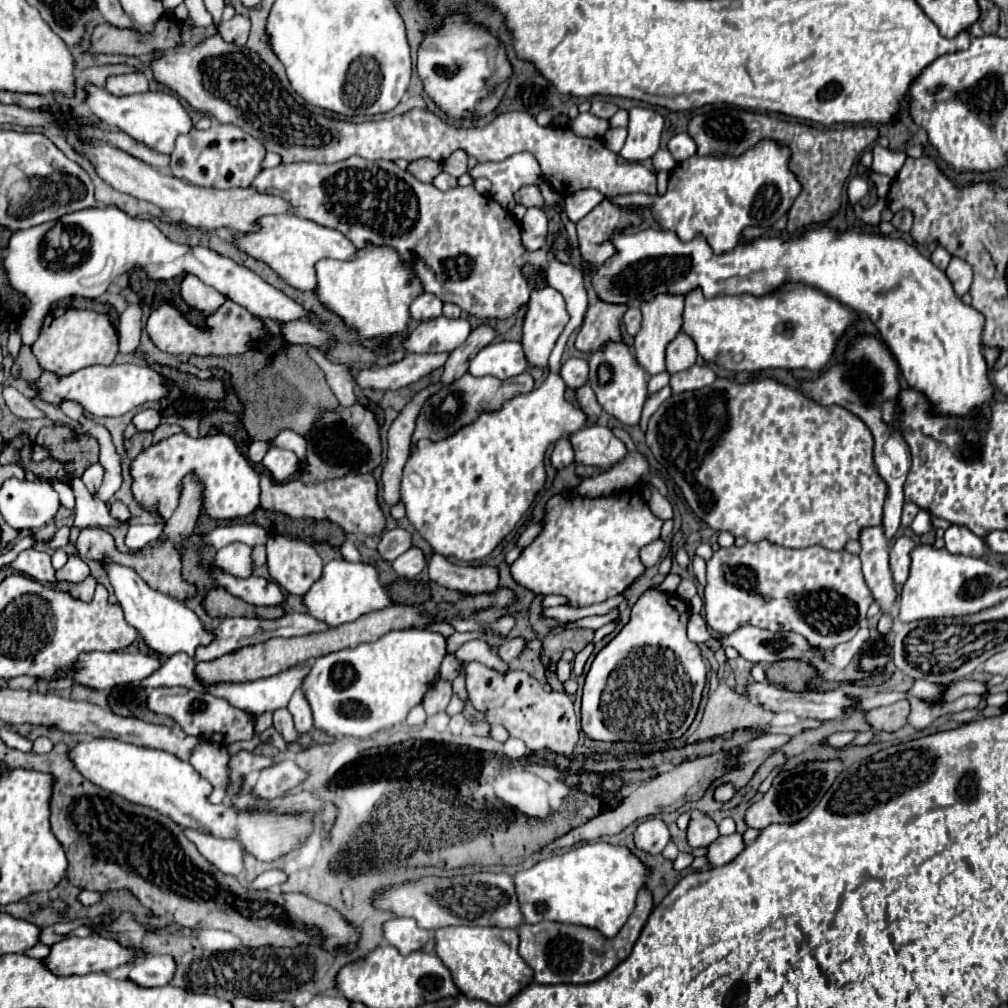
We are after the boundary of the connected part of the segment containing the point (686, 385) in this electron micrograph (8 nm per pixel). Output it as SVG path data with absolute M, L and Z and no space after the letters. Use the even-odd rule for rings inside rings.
M691 366L687 370L681 370L677 374L671 376L669 380L669 386L671 386L671 392L673 394L681 394L681 392L687 392L687 390L699 390L699 388L705 388L709 384L715 382L715 372L709 368L709 366Z

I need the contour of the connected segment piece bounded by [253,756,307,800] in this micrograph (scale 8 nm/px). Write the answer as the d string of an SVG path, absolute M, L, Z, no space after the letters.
M279 756L275 758L275 762L269 768L261 770L261 776L253 788L253 794L257 798L265 798L265 800L273 800L281 794L285 794L287 790L295 788L297 784L301 784L305 780L305 772L287 756Z

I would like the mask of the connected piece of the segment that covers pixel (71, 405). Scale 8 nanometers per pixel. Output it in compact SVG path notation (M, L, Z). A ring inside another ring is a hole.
M61 402L61 406L59 406L69 418L73 418L73 420L81 420L83 418L83 410L81 410L81 406L77 406L77 402Z

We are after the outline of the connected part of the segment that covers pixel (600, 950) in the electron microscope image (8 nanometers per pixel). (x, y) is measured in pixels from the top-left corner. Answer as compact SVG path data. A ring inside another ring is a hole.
M647 884L637 894L635 910L631 912L625 926L613 938L605 938L599 930L587 926L573 926L573 924L559 924L559 922L539 922L535 926L521 924L519 926L519 956L525 964L533 970L533 980L539 984L587 984L603 978L609 974L619 962L623 962L631 950L635 940L645 926L649 912L653 908L653 894ZM539 932L547 932L547 940L537 940Z

